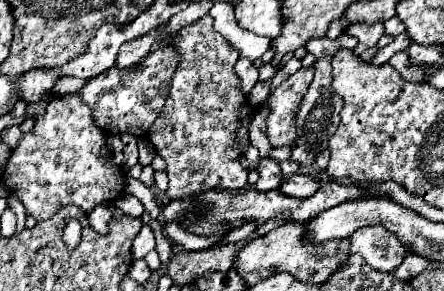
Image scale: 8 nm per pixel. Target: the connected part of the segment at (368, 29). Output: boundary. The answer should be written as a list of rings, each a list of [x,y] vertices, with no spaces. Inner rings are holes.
[[[375,23],[375,25],[349,25],[349,27],[345,29],[345,33],[359,39],[357,47],[353,49],[353,53],[359,57],[365,49],[373,47],[373,45],[381,39],[381,35],[383,35],[385,31],[383,31],[383,23]]]

